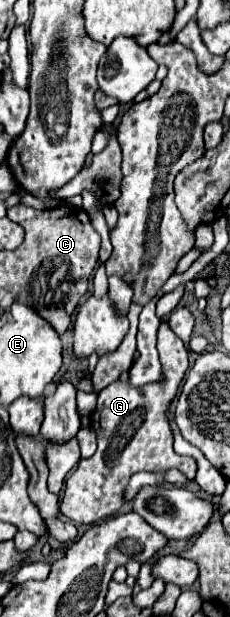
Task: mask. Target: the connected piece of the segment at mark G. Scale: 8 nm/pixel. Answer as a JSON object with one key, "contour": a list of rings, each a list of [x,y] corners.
{"contour":[[[162,322],[158,330],[158,352],[162,372],[166,376],[164,382],[134,388],[126,380],[116,380],[98,394],[98,404],[90,414],[90,424],[98,434],[98,450],[92,458],[82,458],[72,470],[60,504],[60,512],[74,524],[96,524],[116,514],[124,504],[122,494],[134,472],[162,472],[178,468],[188,480],[196,478],[196,460],[174,452],[172,430],[166,418],[166,410],[188,370],[188,350],[166,322]]]}

